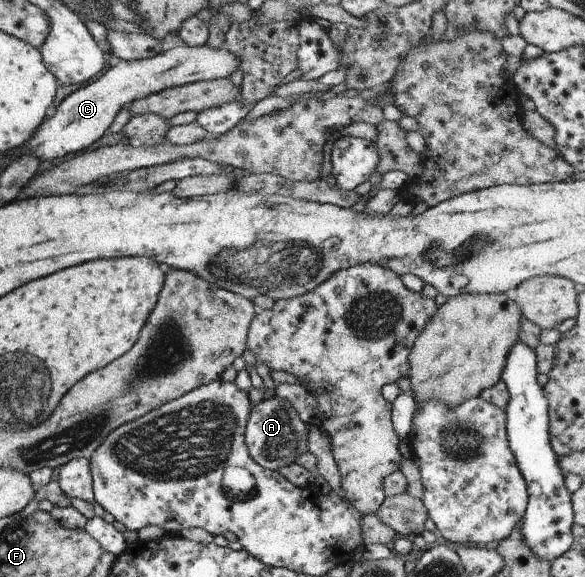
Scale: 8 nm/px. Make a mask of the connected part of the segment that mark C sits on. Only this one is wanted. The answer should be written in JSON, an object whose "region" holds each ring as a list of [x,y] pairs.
{"region":[[[177,45],[153,57],[139,60],[118,60],[95,81],[87,83],[67,95],[57,107],[51,107],[45,119],[34,129],[31,138],[25,141],[18,153],[33,155],[40,161],[59,161],[65,155],[87,149],[91,143],[105,134],[120,109],[133,101],[153,95],[175,86],[187,85],[201,80],[229,77],[239,66],[239,59],[225,47],[189,47]]]}

